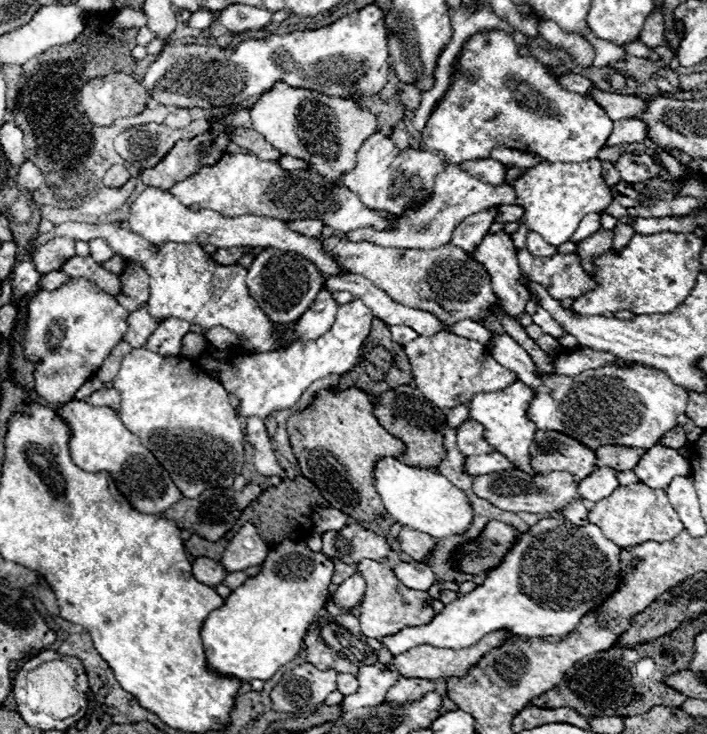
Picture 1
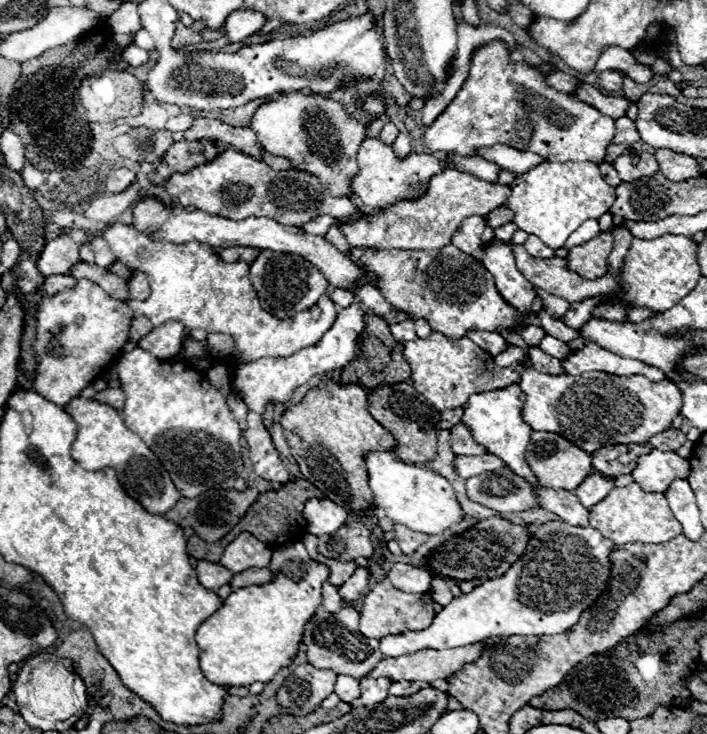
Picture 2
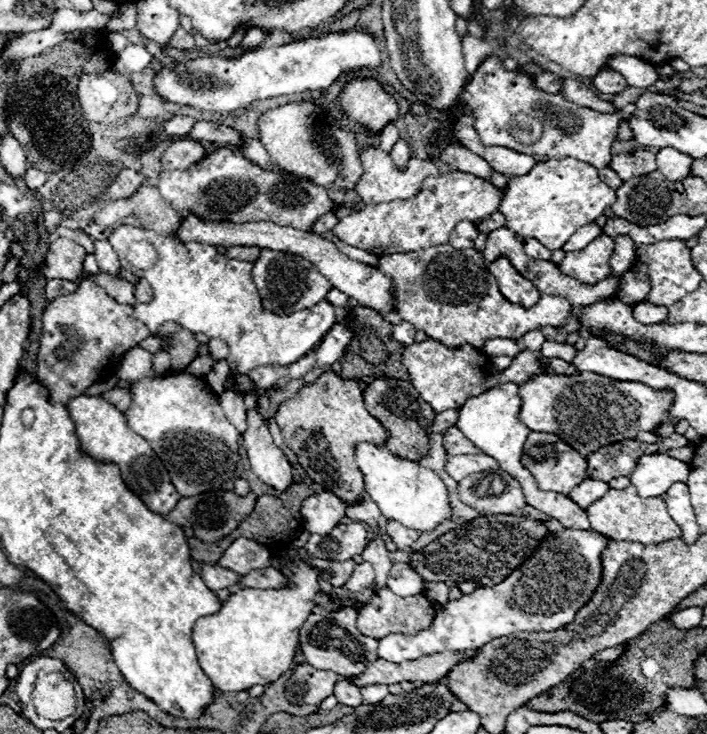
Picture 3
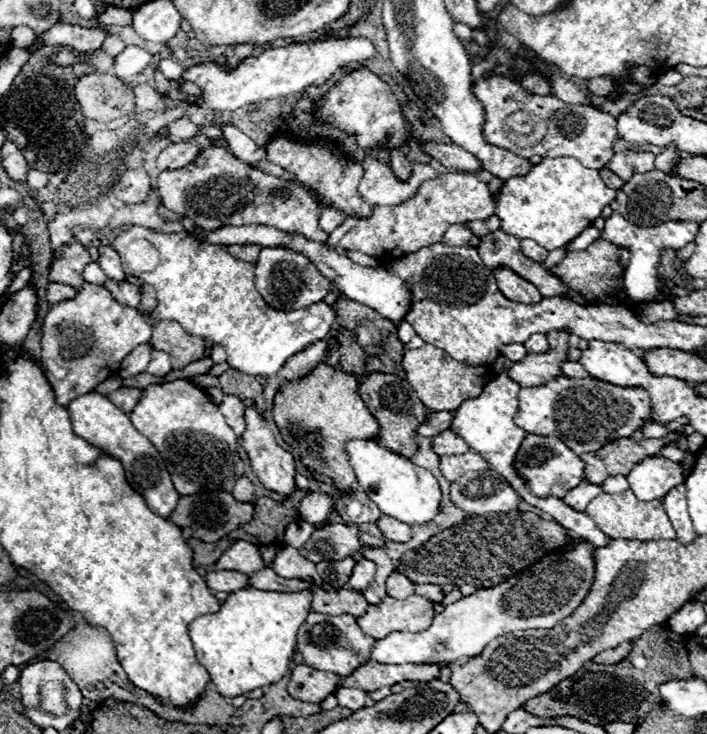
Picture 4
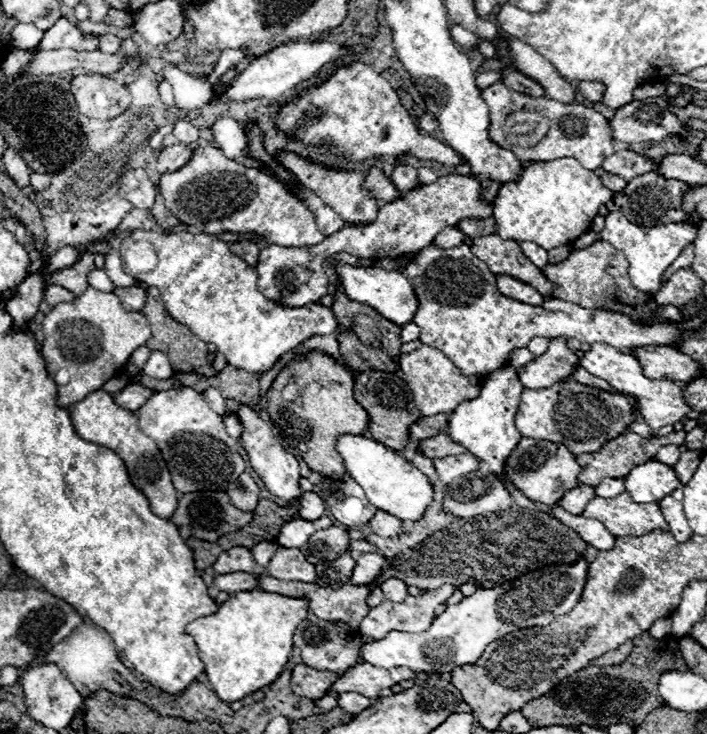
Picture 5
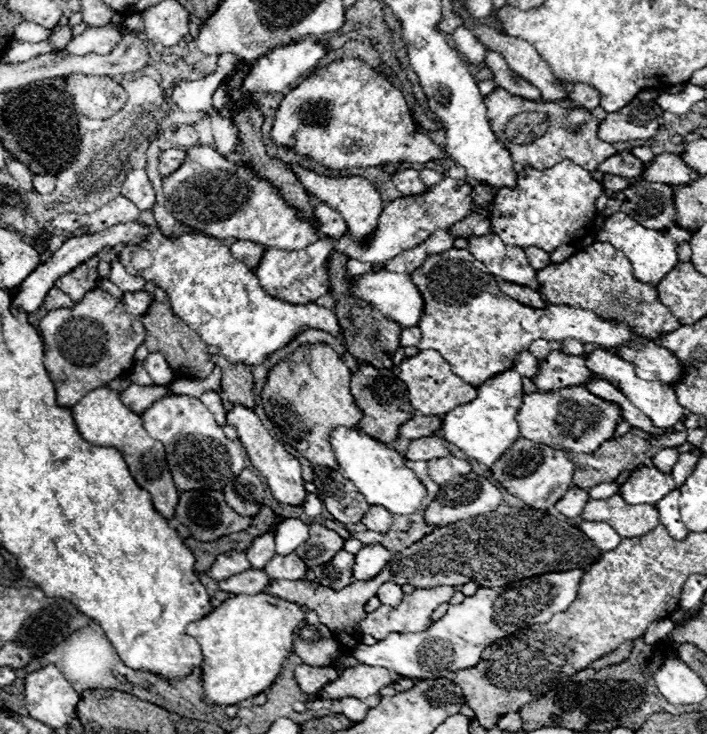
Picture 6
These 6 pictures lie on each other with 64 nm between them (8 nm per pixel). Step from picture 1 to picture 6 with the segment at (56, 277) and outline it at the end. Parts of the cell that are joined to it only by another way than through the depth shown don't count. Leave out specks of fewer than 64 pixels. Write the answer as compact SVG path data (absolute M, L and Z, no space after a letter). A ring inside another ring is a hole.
M56 286L50 288L50 292L46 294L46 300L44 300L46 310L54 310L54 308L62 308L62 306L72 306L72 304L74 304L72 298L66 292L62 292L60 288L56 288Z

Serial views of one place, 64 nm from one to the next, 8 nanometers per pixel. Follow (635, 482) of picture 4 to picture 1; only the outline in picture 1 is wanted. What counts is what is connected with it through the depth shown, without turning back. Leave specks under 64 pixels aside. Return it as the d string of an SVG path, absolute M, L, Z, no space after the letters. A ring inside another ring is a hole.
M654 446L644 452L634 468L640 482L650 488L666 488L674 476L690 474L690 462L674 448Z

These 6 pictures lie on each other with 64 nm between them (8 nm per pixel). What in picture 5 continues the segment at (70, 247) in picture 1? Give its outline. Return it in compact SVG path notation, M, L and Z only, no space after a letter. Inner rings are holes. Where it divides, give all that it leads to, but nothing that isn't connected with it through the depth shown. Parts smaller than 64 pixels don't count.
M84 250L72 266L68 266L64 270L56 270L52 274L50 282L58 284L58 286L64 286L64 288L70 288L76 296L80 296L88 286L86 276L92 268L94 268L94 256L92 256L92 252Z

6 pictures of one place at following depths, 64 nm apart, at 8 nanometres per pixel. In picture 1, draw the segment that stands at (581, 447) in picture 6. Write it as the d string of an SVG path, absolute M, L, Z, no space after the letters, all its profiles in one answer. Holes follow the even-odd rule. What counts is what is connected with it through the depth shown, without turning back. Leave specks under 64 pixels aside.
M494 334L488 350L498 364L516 372L518 380L536 390L528 418L536 422L538 430L568 434L594 450L606 444L648 450L676 426L676 418L684 414L688 404L688 390L684 386L674 384L666 372L646 364L634 362L630 368L606 364L604 368L588 370L578 376L544 376L540 380L528 352L508 334Z

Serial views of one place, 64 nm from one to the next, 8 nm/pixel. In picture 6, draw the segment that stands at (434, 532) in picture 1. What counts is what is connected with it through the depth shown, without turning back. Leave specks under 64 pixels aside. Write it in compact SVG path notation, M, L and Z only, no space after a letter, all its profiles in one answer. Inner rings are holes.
M336 428L332 432L330 442L344 478L356 484L356 488L364 494L368 504L382 506L390 514L400 514L400 516L410 516L422 508L422 502L426 498L426 488L416 478L416 474L404 464L404 460L396 450L390 450L386 444L382 444L372 436L348 428Z

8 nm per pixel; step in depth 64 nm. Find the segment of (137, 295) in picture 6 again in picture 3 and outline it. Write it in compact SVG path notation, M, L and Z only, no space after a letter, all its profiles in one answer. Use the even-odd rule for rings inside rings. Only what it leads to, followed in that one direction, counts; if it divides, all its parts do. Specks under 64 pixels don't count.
M82 272L82 278L90 278L94 284L100 284L100 288L104 288L108 292L108 296L112 296L116 302L120 304L136 304L134 298L134 284L118 278L118 276L108 276L106 272L98 272L96 276L90 276L88 272Z

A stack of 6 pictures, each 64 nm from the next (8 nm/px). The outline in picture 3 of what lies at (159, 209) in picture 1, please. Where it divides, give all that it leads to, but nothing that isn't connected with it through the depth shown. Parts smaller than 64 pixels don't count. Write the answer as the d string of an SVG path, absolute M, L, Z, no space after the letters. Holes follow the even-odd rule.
M188 214L182 218L180 228L174 232L174 238L180 242L202 242L202 244L212 244L212 246L258 246L258 248L268 248L268 250L276 250L276 252L290 252L290 254L298 254L304 256L306 260L310 260L322 276L326 276L330 280L330 284L334 288L338 288L340 292L348 294L350 298L358 300L364 306L374 308L376 312L384 314L384 312L392 312L392 280L388 276L384 276L382 272L378 272L372 266L366 266L362 262L350 260L346 254L342 254L330 240L318 236L318 234L310 234L310 232L302 232L296 228L284 228L272 222L242 222L242 224L234 224L234 222L222 222L222 220L200 220L200 216L196 214Z

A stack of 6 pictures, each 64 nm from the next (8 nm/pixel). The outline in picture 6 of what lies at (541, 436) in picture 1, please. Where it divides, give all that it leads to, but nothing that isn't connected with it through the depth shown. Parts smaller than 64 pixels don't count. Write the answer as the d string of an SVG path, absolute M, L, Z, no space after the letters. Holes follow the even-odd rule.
M520 438L494 464L492 478L496 482L500 482L510 494L522 498L532 508L544 510L544 508L554 506L572 488L574 472L576 472L576 468L566 452L548 448L546 444L532 444L532 440Z

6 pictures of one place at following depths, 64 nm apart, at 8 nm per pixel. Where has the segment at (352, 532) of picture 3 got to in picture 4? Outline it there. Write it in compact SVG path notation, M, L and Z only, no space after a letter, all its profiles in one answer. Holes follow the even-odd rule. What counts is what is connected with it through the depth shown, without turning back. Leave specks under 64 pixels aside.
M330 524L324 530L316 530L310 540L304 544L302 554L310 562L322 562L322 560L344 560L344 556L354 556L356 552L362 550L362 540L360 540L362 530L358 526L346 526L346 524Z

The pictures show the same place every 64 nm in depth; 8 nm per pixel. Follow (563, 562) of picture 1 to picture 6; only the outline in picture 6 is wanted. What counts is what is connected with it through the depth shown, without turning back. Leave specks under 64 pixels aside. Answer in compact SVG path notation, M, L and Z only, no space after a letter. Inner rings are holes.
M582 570L568 572L546 572L540 576L524 578L500 588L478 588L474 596L466 596L462 604L450 606L448 612L430 624L428 630L416 634L388 634L374 646L358 644L352 656L370 666L382 666L402 674L404 678L442 678L444 670L458 672L460 668L472 668L480 662L480 654L486 646L504 638L516 628L550 622L554 614L564 612L578 594Z

